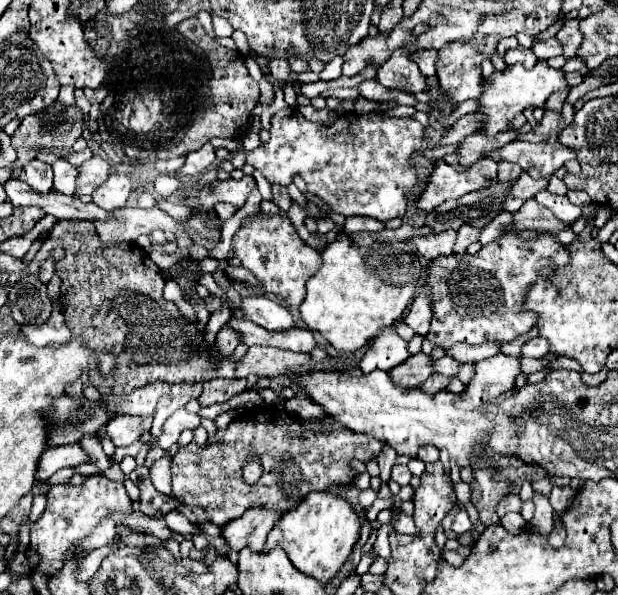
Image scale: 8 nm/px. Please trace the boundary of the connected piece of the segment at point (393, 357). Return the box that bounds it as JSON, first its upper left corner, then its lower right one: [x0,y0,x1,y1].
[360,328,410,374]

